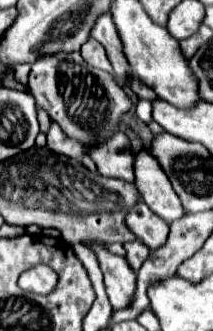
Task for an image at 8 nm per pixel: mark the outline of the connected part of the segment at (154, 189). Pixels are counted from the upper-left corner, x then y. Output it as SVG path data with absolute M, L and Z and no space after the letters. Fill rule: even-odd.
M138 152L134 158L134 186L148 208L162 220L172 224L174 220L186 216L168 176L162 172L160 164L150 156L150 152Z

